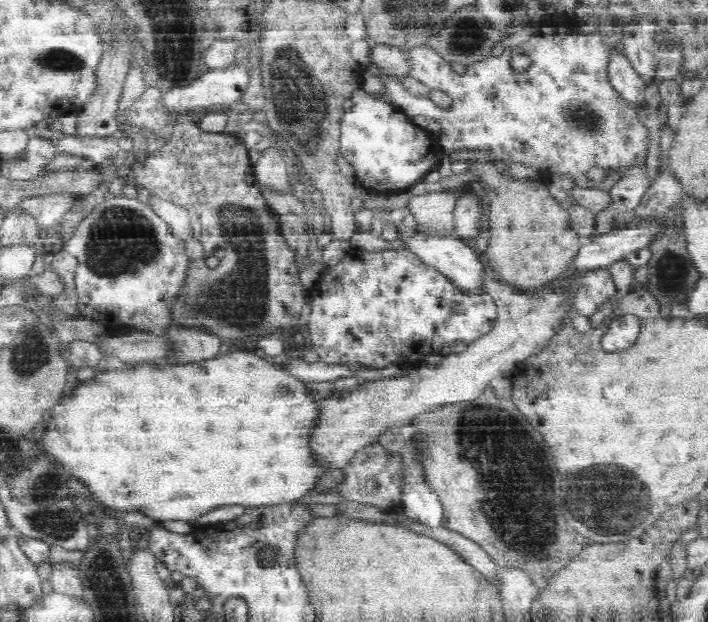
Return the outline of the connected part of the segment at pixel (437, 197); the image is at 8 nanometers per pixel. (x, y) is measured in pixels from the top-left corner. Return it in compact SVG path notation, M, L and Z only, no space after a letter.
M451 190L413 194L409 198L409 207L414 214L417 225L438 234L454 235L454 194Z

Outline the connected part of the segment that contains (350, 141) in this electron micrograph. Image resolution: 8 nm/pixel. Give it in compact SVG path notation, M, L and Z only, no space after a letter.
M362 91L350 98L354 106L341 120L340 143L344 157L357 171L357 181L370 194L391 195L416 187L444 156L438 135L415 125L395 105L379 101Z

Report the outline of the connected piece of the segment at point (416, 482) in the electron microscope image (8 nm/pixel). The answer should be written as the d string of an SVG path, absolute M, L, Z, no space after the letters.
M409 447L404 449L405 464L409 466L407 485L403 488L403 504L401 510L412 520L438 528L443 526L444 507L436 493L424 483L424 477L418 464L414 462L414 453Z

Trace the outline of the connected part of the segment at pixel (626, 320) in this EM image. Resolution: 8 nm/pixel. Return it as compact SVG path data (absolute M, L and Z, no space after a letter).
M624 315L614 319L601 337L601 347L608 351L624 350L634 344L640 334L640 321L634 315Z

